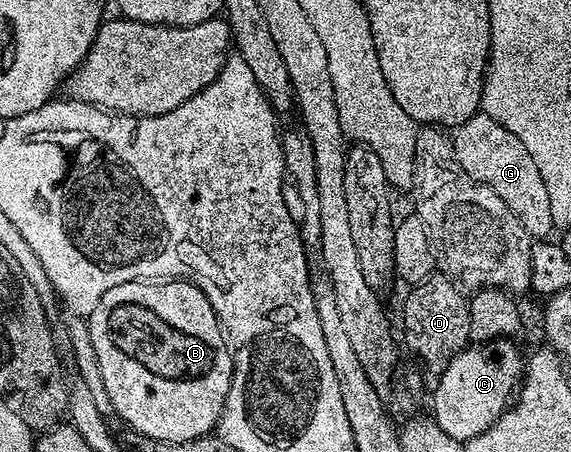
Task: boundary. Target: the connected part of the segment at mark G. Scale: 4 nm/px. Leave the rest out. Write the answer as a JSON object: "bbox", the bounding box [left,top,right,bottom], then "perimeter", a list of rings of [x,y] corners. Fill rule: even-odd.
{"bbox":[451,113,554,240],"perimeter":[[[475,113],[471,120],[456,127],[451,134],[453,140],[453,158],[479,184],[491,188],[511,212],[523,224],[523,228],[533,240],[545,240],[554,233],[553,217],[551,216],[551,200],[547,196],[547,187],[543,184],[543,176],[539,176],[539,168],[535,160],[523,148],[519,136],[515,132],[507,132],[503,124],[491,120],[491,116]]]}

